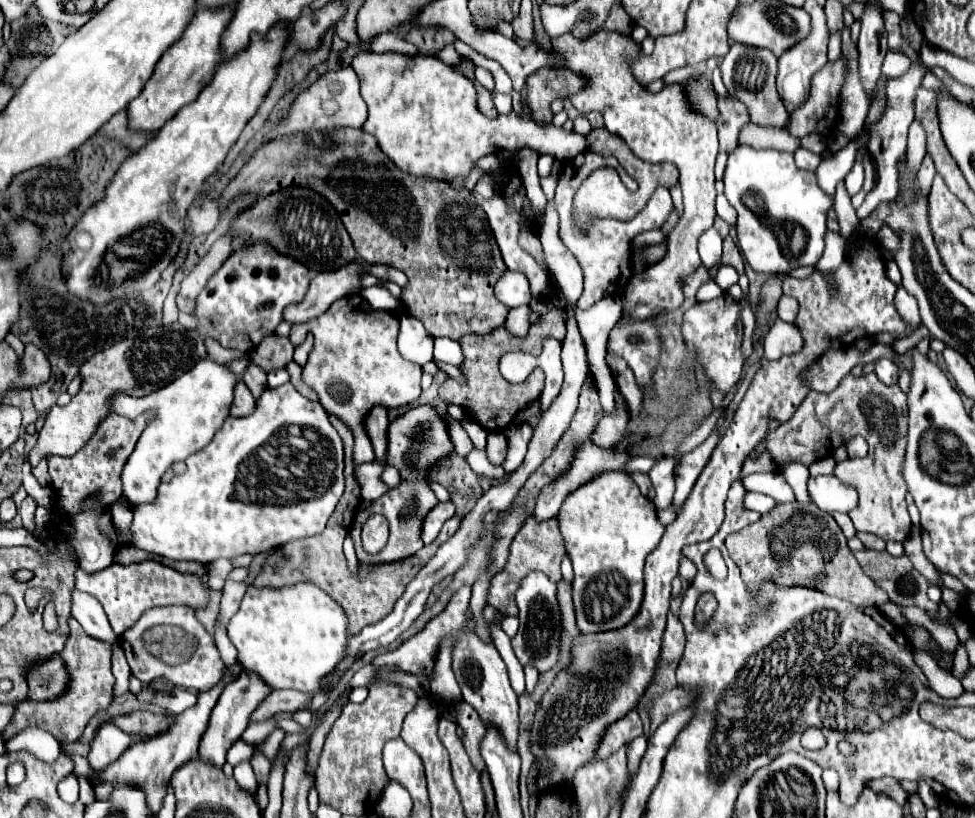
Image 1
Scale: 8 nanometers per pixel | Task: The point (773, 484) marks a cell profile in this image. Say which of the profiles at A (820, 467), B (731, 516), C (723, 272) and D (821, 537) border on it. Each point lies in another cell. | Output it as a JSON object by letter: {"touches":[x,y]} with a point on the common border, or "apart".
{"A":"apart","B":{"touches":[743,485]},"C":"apart","D":{"touches":[786,502]}}

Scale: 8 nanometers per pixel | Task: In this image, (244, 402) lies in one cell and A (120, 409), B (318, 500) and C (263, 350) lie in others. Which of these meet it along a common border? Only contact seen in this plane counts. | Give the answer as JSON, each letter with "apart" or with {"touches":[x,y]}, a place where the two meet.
{"A":{"touches":[233,395]},"B":{"touches":[244,415]},"C":"apart"}

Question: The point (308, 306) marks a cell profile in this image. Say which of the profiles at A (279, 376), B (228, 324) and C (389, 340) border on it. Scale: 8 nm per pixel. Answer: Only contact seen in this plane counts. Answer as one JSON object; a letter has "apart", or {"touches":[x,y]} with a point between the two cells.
{"A":"apart","B":{"touches":[297,301]},"C":{"touches":[328,307]}}

